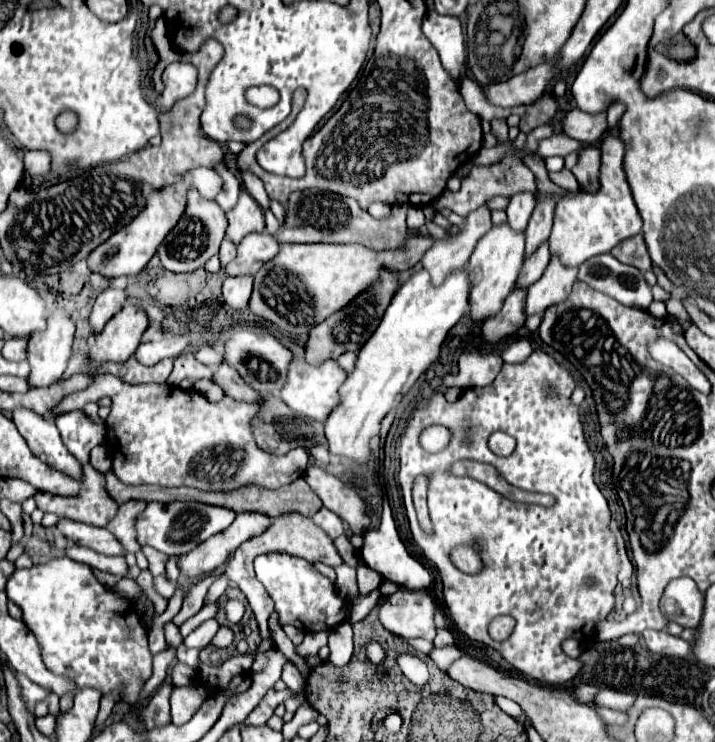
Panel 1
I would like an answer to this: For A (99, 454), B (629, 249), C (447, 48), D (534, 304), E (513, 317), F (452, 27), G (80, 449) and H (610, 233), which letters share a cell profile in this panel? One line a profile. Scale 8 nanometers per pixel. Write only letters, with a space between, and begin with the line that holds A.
A
B
C F
D
E
G
H

